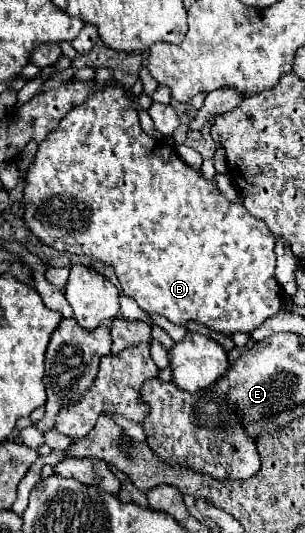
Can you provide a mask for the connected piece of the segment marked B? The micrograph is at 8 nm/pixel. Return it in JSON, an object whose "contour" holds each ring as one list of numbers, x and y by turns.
{"contour":[[108,88,100,94,94,94,88,98,82,106,72,108,60,124,46,136,44,142,40,142,36,158,26,174,26,188,24,188,24,222,26,226,48,246,54,246,56,250,70,252,70,254,86,254,90,258,98,258,104,264,114,266,116,276,122,284,122,290,126,296,132,296,142,310,146,312,158,312,166,316,174,324,184,324,188,320,200,322,212,330,232,334,232,332,248,332,252,334,268,316,276,314,282,306,284,292,280,290,280,284,274,278,276,268,276,256,274,256,274,236,268,230,268,226,254,218,242,204,234,204,224,198,224,194,218,190,216,180,206,180,200,172,200,168,192,168,184,164,172,150,172,146,158,142,150,138,146,132,142,132,138,122,138,106,134,102,128,102,122,88]]}

